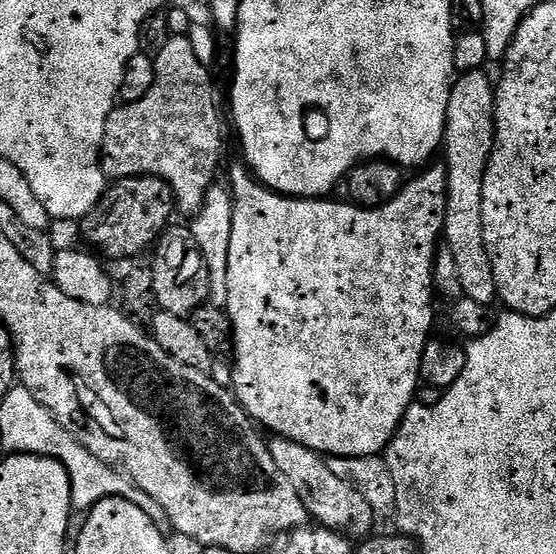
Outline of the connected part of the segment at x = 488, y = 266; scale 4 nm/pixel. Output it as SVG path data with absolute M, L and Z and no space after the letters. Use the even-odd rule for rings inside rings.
M474 69L470 73L462 73L452 87L452 95L448 99L448 119L446 120L446 136L444 138L444 164L448 175L448 191L446 192L446 219L442 232L445 248L452 251L456 259L456 272L460 275L460 284L464 286L462 296L476 303L490 307L498 301L496 275L492 275L492 263L488 259L488 251L484 247L484 175L494 150L494 94L495 82L490 81L486 71Z

